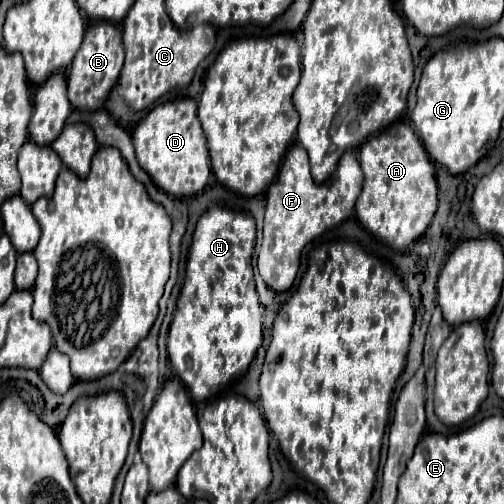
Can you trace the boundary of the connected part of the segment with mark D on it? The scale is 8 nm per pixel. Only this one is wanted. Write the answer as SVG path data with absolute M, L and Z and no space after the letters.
M192 98L172 100L156 106L134 130L132 142L140 168L148 172L154 184L176 198L202 192L210 178L208 142L198 120L198 104Z

